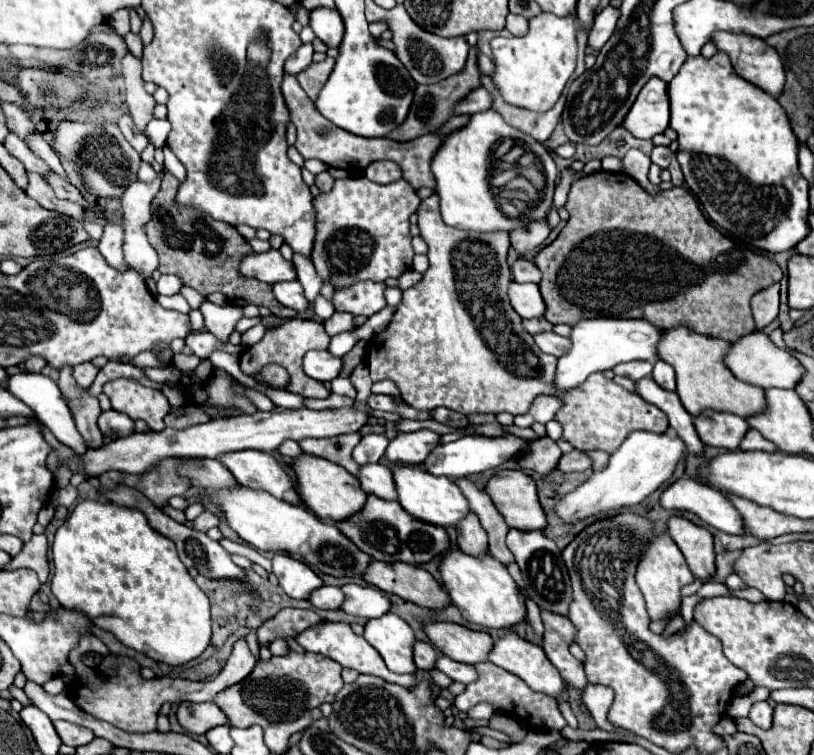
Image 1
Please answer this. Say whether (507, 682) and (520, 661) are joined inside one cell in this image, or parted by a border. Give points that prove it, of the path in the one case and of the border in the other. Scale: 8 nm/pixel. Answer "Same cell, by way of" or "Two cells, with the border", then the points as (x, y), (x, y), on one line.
Two cells, with the border (489, 662), (502, 667), (502, 669), (506, 669), (510, 673), (514, 673), (514, 675), (518, 675), (532, 691), (543, 693), (559, 701)

